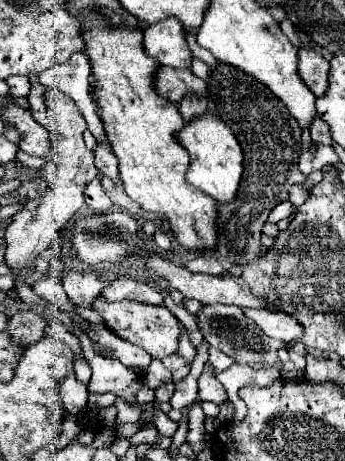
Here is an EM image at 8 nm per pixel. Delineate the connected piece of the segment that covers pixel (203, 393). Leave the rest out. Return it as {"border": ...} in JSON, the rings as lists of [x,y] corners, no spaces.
{"border":[[[204,367],[202,375],[200,375],[200,379],[198,379],[198,397],[200,397],[202,401],[214,401],[214,403],[218,403],[218,405],[226,403],[226,399],[228,399],[228,397],[226,397],[226,391],[224,391],[224,387],[222,387],[222,383],[216,379],[214,371],[208,369],[208,367]]]}

